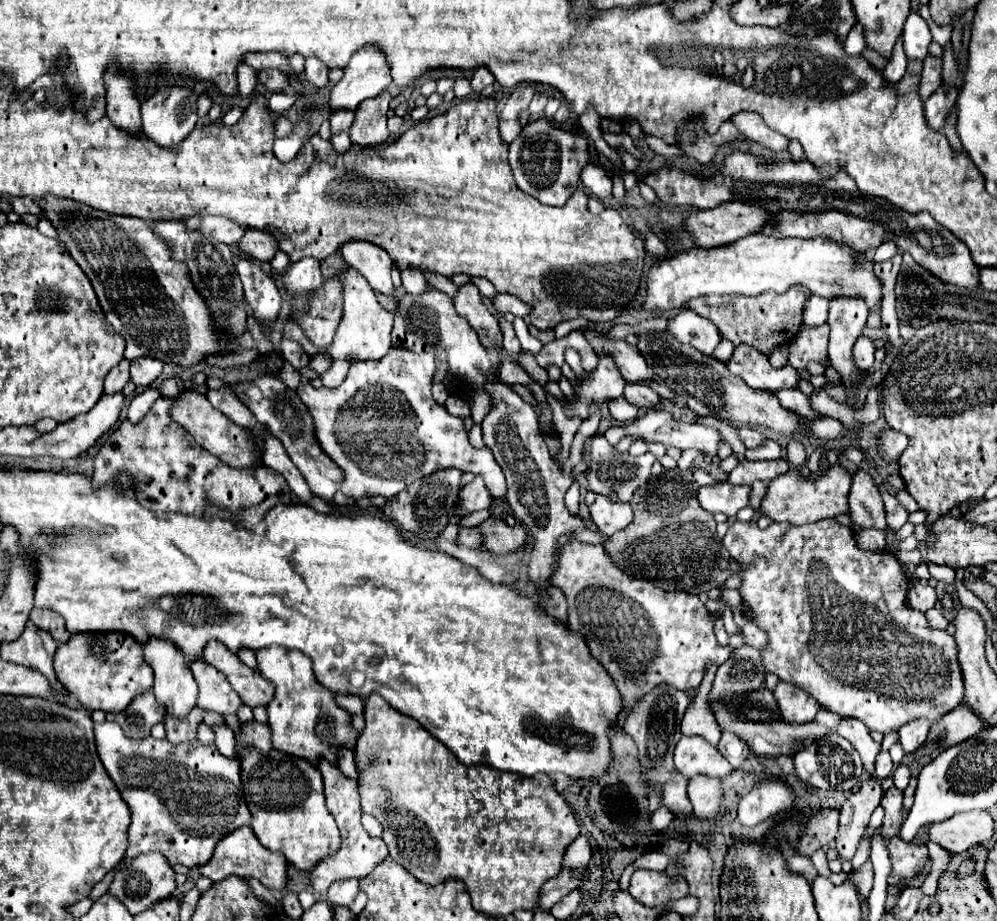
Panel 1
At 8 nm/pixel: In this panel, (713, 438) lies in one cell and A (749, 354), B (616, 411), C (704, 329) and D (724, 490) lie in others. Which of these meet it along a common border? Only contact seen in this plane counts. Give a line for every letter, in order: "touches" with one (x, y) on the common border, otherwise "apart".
A: apart
B: touches (629, 422)
C: apart
D: apart

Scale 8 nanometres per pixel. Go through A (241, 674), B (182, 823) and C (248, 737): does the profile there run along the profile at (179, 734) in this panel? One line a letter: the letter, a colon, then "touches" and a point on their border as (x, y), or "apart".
A: apart
B: touches (180, 742)
C: apart

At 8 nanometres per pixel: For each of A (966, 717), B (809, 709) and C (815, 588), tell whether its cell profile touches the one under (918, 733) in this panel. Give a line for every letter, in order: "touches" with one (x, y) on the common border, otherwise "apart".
A: touches (927, 735)
B: apart
C: touches (915, 719)

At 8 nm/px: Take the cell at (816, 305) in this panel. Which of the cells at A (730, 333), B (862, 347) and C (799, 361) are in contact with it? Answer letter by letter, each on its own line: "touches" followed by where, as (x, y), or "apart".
A: touches (803, 309)
B: apart
C: touches (816, 326)

